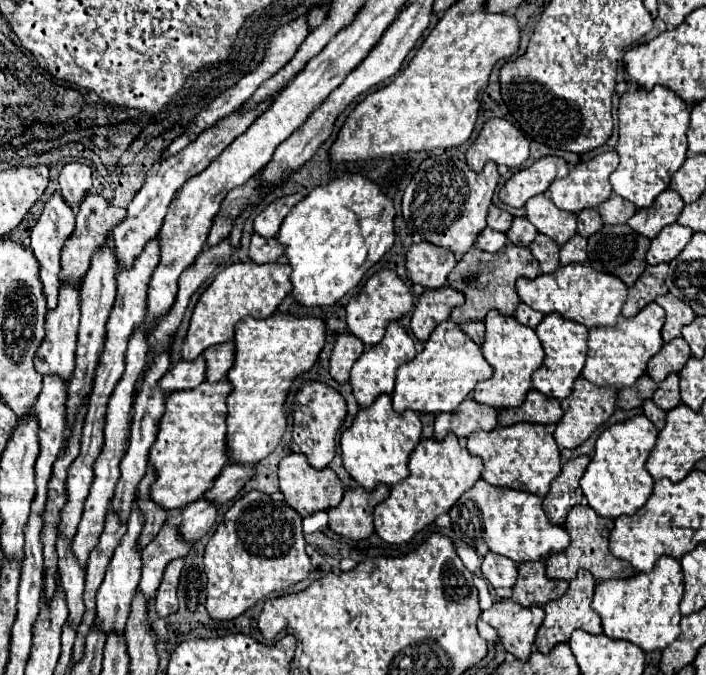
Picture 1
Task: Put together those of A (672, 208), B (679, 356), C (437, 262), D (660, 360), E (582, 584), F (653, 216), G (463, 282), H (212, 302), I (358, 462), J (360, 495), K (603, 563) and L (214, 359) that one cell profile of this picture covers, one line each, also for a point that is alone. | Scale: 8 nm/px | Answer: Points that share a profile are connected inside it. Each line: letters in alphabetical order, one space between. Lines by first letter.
A F
B D
C
E
G
H L
I
J
K

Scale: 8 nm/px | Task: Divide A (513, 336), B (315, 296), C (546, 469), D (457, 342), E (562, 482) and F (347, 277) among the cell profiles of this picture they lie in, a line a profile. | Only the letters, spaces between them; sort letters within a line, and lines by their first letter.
A
B F
C
D
E

